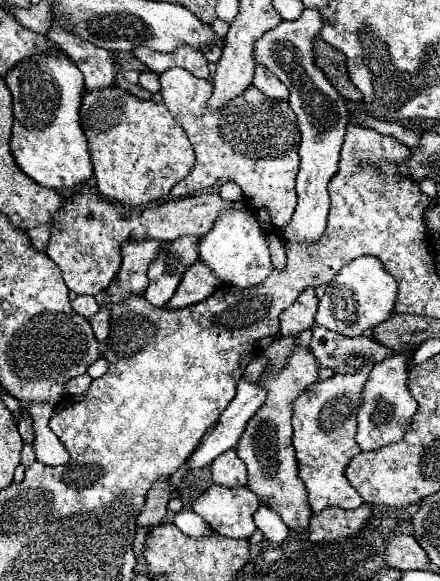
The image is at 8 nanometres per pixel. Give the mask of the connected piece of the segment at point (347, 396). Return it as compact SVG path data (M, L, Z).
M369 362L355 374L335 374L323 382L315 382L305 388L303 396L293 400L293 430L299 460L299 478L307 486L309 506L313 512L319 512L327 506L349 510L363 504L361 496L349 484L345 470L351 458L361 452L359 444L355 442L355 414L361 406L361 390L371 368L373 364Z

